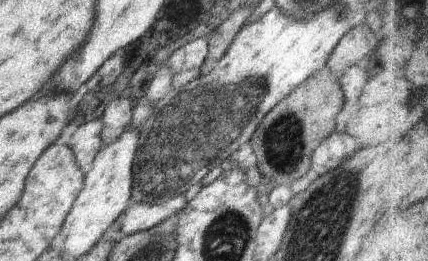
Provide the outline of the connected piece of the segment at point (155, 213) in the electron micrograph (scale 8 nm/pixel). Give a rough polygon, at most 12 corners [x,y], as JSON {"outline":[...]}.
{"outline":[[185,195],[125,210],[120,230],[131,235],[164,222],[186,206]]}

